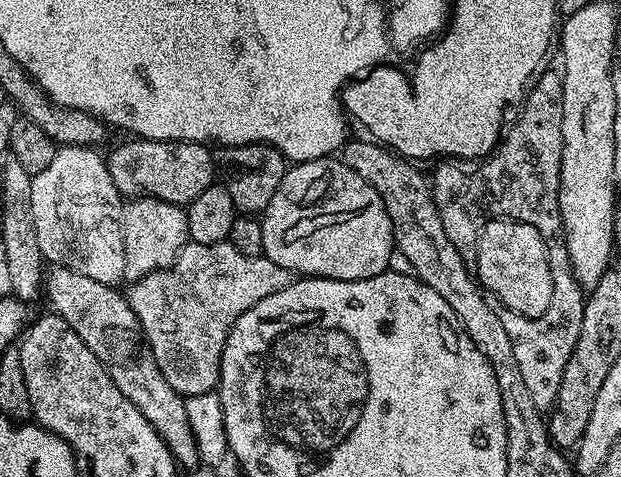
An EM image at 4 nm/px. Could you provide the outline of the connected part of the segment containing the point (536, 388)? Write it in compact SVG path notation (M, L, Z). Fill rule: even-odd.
M569 304L565 312L556 316L556 311L550 310L541 318L531 320L521 317L512 319L512 328L509 331L511 350L515 350L515 362L519 366L519 374L523 374L523 383L531 393L535 406L542 410L552 409L553 403L559 394L559 382L563 382L563 370L575 350L579 338L579 308Z

